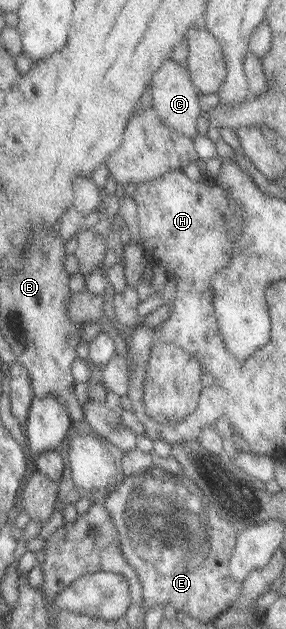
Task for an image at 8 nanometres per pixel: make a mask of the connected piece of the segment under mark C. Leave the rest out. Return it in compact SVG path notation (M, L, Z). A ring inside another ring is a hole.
M170 57L163 61L164 65L158 68L150 81L151 107L161 123L170 131L189 138L194 137L196 132L196 119L201 115L202 95L195 90L189 80L186 68L179 66Z

